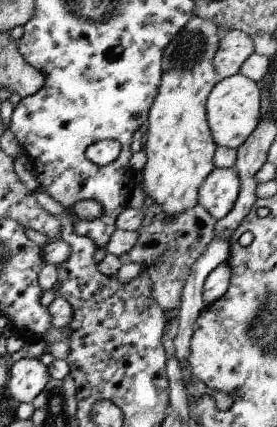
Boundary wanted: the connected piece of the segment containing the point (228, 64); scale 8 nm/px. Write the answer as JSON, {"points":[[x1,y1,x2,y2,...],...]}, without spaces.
{"points":[[239,30,221,33,219,50,213,58,218,79,224,80,239,74,244,61,254,52,252,39,246,33]]}

